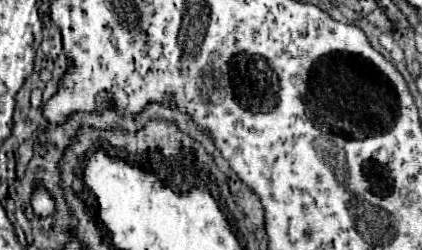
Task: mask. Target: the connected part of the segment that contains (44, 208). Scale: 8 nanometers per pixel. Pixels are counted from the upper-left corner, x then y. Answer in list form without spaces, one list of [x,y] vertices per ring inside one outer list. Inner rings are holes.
[[[44,186],[34,188],[34,192],[30,196],[30,204],[32,204],[32,210],[38,218],[48,218],[48,216],[56,214],[56,202]]]

